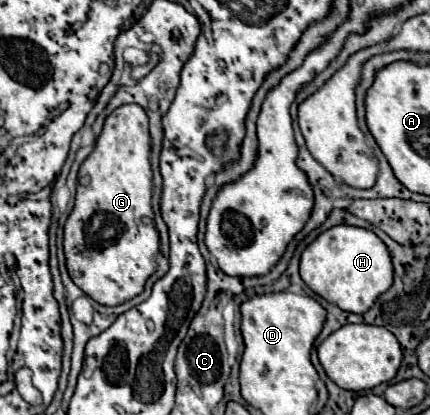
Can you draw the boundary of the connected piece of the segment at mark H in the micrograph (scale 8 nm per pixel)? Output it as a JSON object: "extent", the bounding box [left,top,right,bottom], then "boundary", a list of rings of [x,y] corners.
{"extent":[300,225,394,313],"boundary":[[[336,225],[318,235],[302,253],[300,275],[316,295],[350,313],[368,311],[394,281],[392,259],[382,239],[368,229],[350,225]]]}

